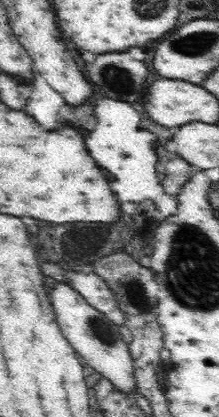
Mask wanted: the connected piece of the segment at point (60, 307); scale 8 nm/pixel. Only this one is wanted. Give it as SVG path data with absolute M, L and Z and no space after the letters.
M56 280L55 284L47 287L46 290L55 311L59 329L83 360L99 372L104 380L111 381L119 391L129 396L133 391L137 391L128 344L121 339L118 326L107 319L105 314L91 306L69 283Z

